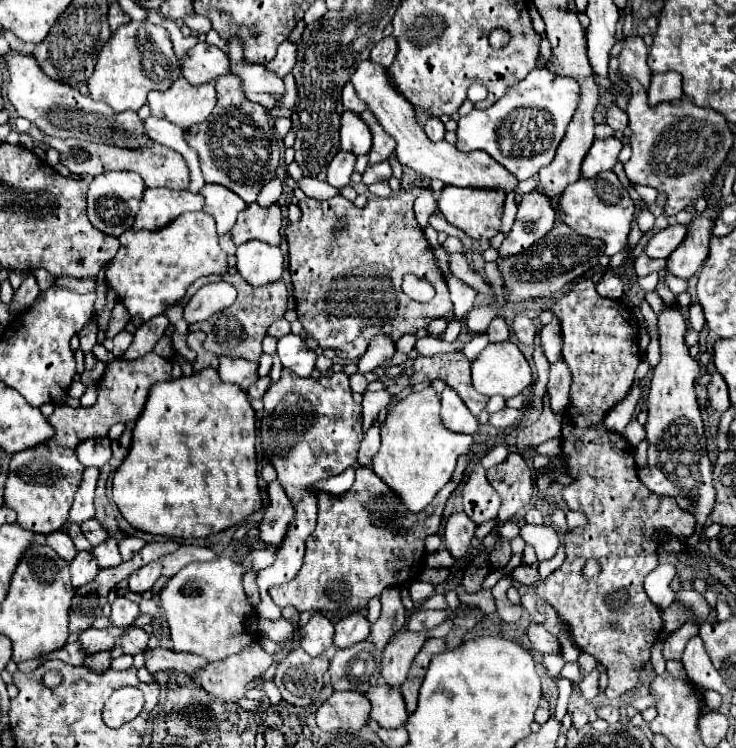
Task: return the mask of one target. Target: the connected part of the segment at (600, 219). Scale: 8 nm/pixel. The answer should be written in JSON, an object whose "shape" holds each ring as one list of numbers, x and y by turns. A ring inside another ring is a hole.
{"shape":[[602,172,596,178,580,178,578,182,566,186,566,190,560,194,556,202,560,216,558,220,568,224,574,232,590,238,598,238,606,242,606,256,612,256,616,252,622,252,628,242,630,234,630,222,634,218,634,202,628,194,628,190,620,184,614,172]]}

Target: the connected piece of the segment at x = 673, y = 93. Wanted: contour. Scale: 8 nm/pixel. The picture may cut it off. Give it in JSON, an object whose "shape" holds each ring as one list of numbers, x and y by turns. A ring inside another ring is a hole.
{"shape":[[664,72,664,74,652,74,650,88,648,88,648,102,650,106,656,106,660,102,674,102,680,100,682,94,682,78,676,72]]}

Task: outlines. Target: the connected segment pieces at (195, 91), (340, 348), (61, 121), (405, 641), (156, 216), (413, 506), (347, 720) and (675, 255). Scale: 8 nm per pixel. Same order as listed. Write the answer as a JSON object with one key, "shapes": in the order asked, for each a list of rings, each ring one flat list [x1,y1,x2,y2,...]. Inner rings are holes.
{"shapes":[[[178,78,166,92,150,92,148,106,154,116,188,130,204,122,214,110,216,90,214,84,192,86,186,78]],[[402,192,398,196,388,198,370,198,364,208,356,208,342,196,334,196,330,200,300,200,298,208,302,210,302,218,296,224,286,226,286,242,288,242,288,268,294,286,296,314,302,322,306,334,318,342,320,348,332,348,342,360,358,360,366,348,370,338,376,334,386,334,392,340,398,340,402,334,418,332,426,328,430,320,440,316,452,318,452,302,446,286,446,278,436,266,434,252,420,230,414,218,414,194],[338,218,346,218,346,226,340,234,332,234,332,228],[416,274,422,280,428,280,436,288,436,296,428,304,420,304,410,300,402,292,402,276]],[[12,50,4,58,6,58,6,68,10,72,8,100,12,102,12,106,22,118,28,118,44,134,56,136,56,138,78,138,78,140,88,140,88,142,104,142,110,146,132,148,132,150,138,150,150,144,150,136,144,130,144,122,138,118,136,112,130,110,130,112,116,114,104,102,96,102,90,96,80,94,76,88,48,78,40,70,34,56,24,56]],[[400,630,392,636,388,646,384,648,382,654,382,678,390,686,400,686,406,680,406,674,410,670,412,658,420,652,422,644,426,642,426,632,410,632,410,630]],[[146,188,140,200,140,210,136,214,134,230,160,230,168,226,182,212,202,210,204,198,192,194,190,190,168,190,168,188]],[[432,386,416,390,386,412,382,446,374,456,372,470,404,500,408,510,420,512,450,480,456,460,474,448,474,438,448,430,440,420,440,396]],[[346,690,334,692,318,710,316,710,316,724,322,732,332,730,346,730,358,732,370,714,370,702,364,694]],[[706,210,702,216,694,218,694,222,688,226,684,242,666,260,666,270,672,276,690,280,702,266,702,262,708,256,708,242,712,236,716,216,718,216,716,210]]]}

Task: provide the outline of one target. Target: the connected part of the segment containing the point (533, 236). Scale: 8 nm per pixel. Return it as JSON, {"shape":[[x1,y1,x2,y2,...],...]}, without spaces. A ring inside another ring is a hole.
{"shape":[[534,188,532,192,524,194,522,202,518,204,514,226,498,248,500,258,520,254,530,248,536,240,548,234,548,230,552,230,554,218,556,212,552,206,552,198,546,192]]}

